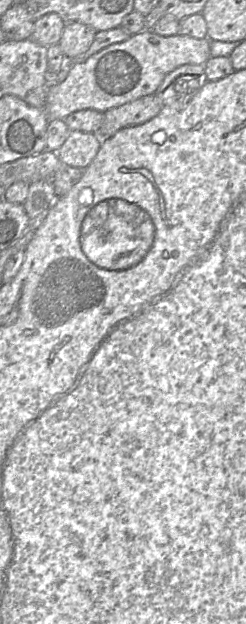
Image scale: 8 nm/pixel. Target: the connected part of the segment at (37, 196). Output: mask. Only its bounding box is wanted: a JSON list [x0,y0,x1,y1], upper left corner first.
[23,180,57,230]

